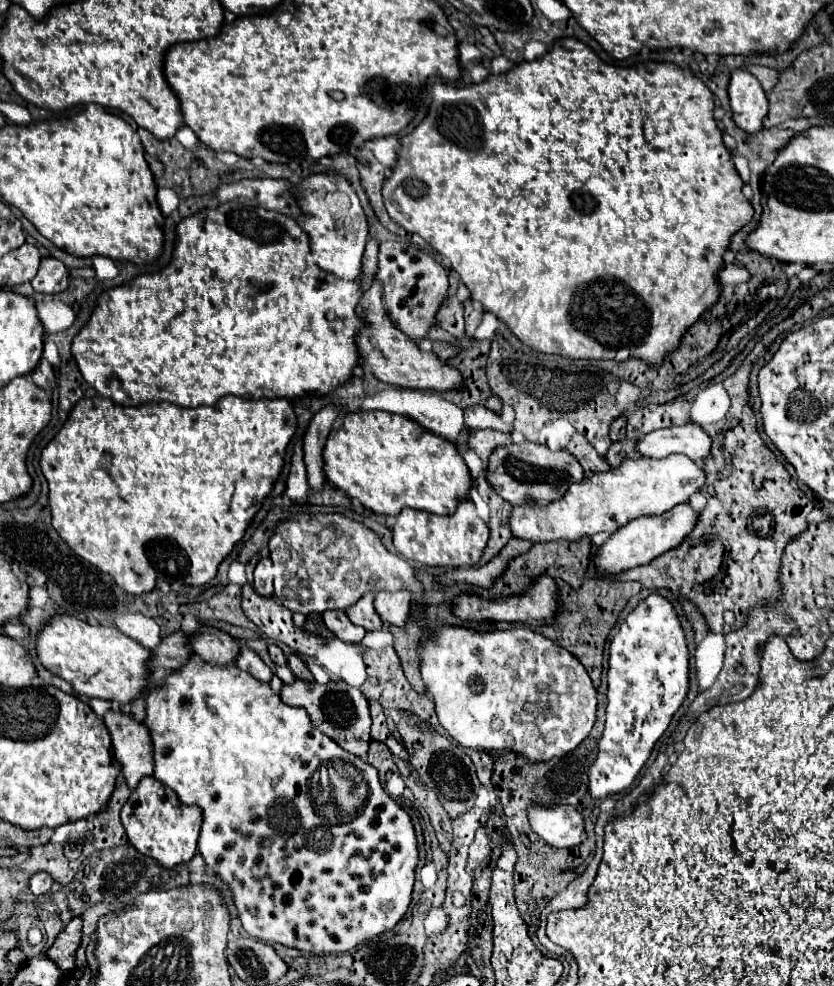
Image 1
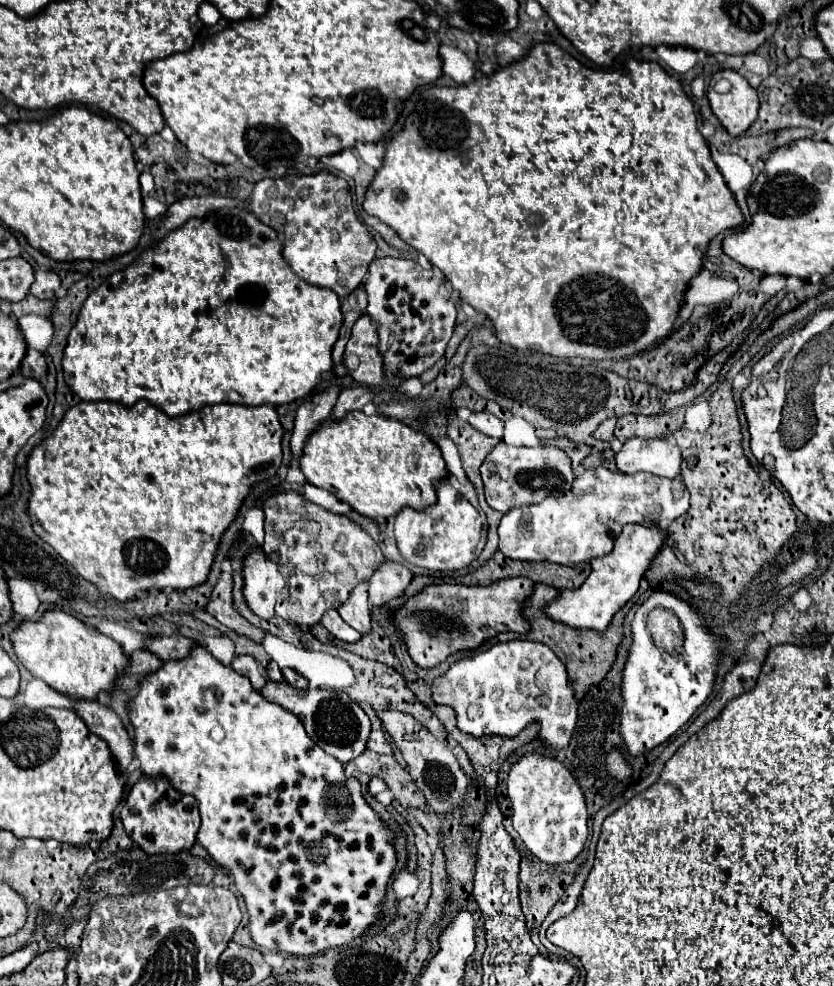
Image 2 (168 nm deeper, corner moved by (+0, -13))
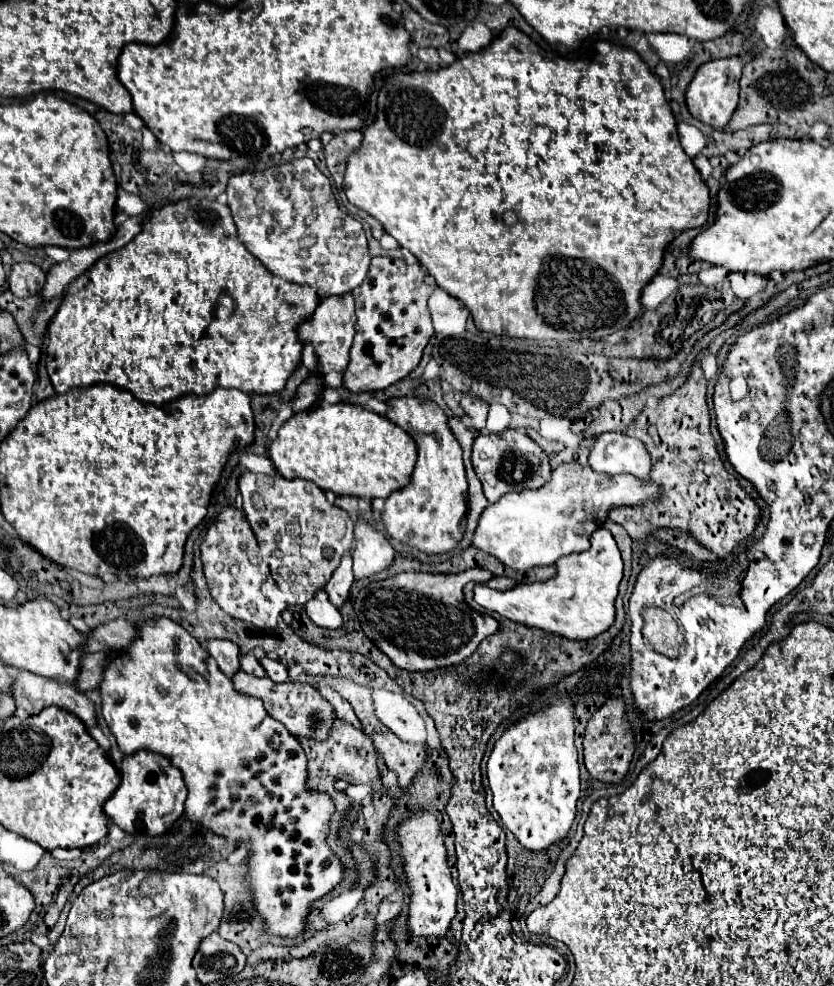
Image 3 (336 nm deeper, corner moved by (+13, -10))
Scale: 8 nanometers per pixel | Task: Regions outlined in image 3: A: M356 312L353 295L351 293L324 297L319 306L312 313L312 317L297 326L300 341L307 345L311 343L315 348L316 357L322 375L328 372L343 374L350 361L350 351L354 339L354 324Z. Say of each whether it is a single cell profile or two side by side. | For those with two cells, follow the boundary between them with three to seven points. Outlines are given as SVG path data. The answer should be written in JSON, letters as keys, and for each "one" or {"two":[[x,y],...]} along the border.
{"A":"one"}

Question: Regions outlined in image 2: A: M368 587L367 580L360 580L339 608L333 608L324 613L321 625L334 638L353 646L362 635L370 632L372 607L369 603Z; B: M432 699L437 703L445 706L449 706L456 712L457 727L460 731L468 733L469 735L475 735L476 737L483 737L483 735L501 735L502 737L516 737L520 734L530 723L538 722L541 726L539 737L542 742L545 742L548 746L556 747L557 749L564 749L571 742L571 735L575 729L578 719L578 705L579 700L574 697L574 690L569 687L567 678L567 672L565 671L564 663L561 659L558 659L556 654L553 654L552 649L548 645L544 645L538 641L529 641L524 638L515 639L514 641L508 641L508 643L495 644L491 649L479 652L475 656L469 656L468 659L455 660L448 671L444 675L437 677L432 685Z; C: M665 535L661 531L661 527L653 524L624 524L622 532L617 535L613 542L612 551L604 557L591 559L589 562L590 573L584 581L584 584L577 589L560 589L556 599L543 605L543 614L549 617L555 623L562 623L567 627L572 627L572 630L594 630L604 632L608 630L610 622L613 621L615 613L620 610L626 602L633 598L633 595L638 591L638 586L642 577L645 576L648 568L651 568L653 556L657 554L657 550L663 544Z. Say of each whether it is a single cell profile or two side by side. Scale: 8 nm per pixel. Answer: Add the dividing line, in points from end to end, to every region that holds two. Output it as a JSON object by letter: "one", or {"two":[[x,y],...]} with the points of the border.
{"A":{"two":[[336,608],[335,610],[362,634]]},"B":"one","C":"one"}

